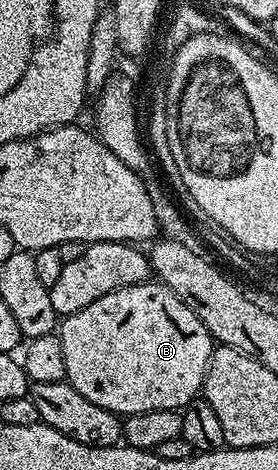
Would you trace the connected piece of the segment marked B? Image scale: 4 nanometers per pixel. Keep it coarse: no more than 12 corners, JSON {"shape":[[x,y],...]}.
{"shape":[[162,283],[62,318],[65,380],[130,415],[200,396],[210,331]]}

